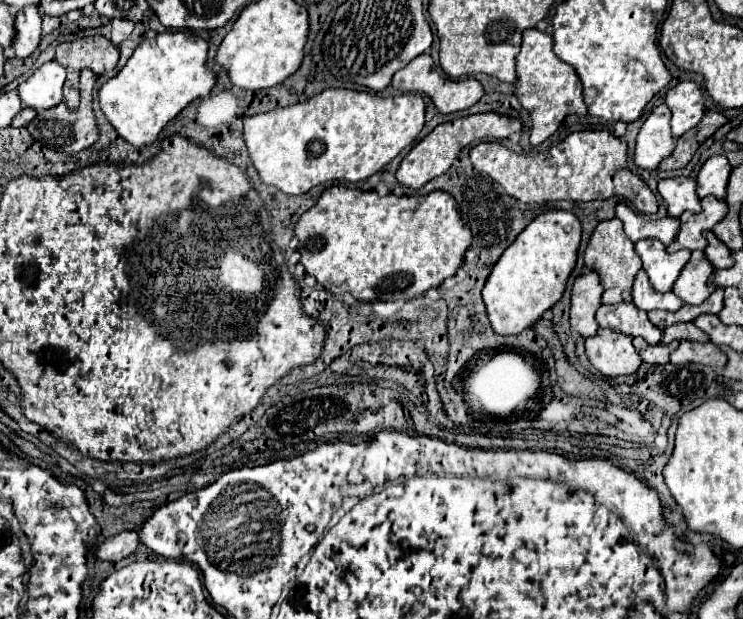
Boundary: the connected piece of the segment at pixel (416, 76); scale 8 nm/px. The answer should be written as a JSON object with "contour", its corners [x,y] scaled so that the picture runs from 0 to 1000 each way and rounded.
{"contour":[[[567,87],[567,90],[561,90],[561,97],[553,97],[545,110],[540,110],[540,116],[534,116],[529,123],[526,139],[532,145],[537,145],[537,149],[564,149],[564,152],[575,152],[583,162],[585,174],[594,184],[607,184],[607,181],[626,178],[626,174],[637,171],[639,165],[645,165],[645,158],[653,152],[647,132],[642,132],[639,126],[629,126],[629,129],[602,129],[602,126],[596,126],[585,113],[585,103],[583,103],[583,97],[580,97],[577,87]]]}

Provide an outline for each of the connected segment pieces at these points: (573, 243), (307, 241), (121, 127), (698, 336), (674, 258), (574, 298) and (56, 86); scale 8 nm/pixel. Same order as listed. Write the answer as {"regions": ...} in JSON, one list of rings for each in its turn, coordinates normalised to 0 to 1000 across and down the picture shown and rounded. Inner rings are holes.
{"regions":[[[[739,339],[728,349],[723,349],[717,355],[717,362],[712,362],[712,368],[707,368],[707,375],[701,375],[701,381],[696,381],[696,388],[674,410],[674,420],[664,430],[664,439],[658,443],[653,465],[650,465],[650,488],[653,488],[664,536],[669,536],[669,540],[704,536],[707,530],[720,523],[731,511],[731,504],[739,501],[758,478],[760,456],[777,423],[779,388],[782,388],[782,362],[779,362],[777,349],[771,349],[769,342],[760,342],[760,339]]],[[[443,300],[429,326],[402,352],[397,381],[413,443],[427,449],[427,456],[448,475],[470,472],[491,488],[559,481],[577,465],[588,465],[599,449],[615,439],[637,384],[634,372],[615,346],[610,317],[602,310],[585,307],[575,317],[510,317],[507,310],[486,310],[464,300]]],[[[219,52],[211,55],[209,61],[195,61],[174,94],[174,100],[166,107],[166,113],[144,129],[133,142],[133,171],[149,204],[157,210],[157,216],[179,233],[182,239],[206,233],[214,220],[214,213],[222,207],[222,200],[236,191],[254,165],[281,155],[287,136],[289,136],[289,120],[276,110],[276,87],[279,87],[279,68],[260,55],[260,52]]],[[[933,520],[925,523],[906,523],[900,530],[892,533],[892,549],[890,556],[900,556],[906,549],[935,549],[935,553],[952,553],[954,543],[949,543],[949,536],[943,536]]],[[[860,388],[855,407],[865,423],[865,436],[873,443],[873,459],[884,472],[900,472],[911,452],[917,433],[925,426],[930,407],[914,404],[900,410],[887,388]]],[[[785,439],[782,446],[774,449],[769,468],[769,504],[766,504],[771,543],[793,546],[803,536],[806,527],[801,520],[801,504],[809,494],[809,472],[812,465],[801,439]]],[[[69,97],[61,100],[55,110],[50,110],[34,132],[28,132],[23,139],[23,149],[34,171],[47,174],[47,181],[58,181],[82,165],[85,132],[87,132],[87,110]]]]}

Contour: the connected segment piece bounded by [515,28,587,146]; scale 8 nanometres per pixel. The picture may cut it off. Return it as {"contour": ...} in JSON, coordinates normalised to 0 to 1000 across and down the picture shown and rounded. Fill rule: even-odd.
{"contour":[[[707,48],[704,52],[704,68],[701,68],[701,84],[696,87],[696,158],[699,168],[715,184],[715,220],[712,229],[715,236],[723,236],[734,223],[739,223],[752,200],[760,194],[766,184],[785,187],[790,184],[790,174],[785,168],[785,152],[782,152],[782,129],[774,120],[774,113],[752,97],[744,87],[744,61],[742,55],[725,52],[725,48]]]}

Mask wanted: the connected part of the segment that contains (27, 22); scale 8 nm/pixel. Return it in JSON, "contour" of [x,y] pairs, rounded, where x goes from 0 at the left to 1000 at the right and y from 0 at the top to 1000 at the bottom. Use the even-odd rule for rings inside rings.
{"contour":[[[50,6],[34,10],[23,19],[20,48],[23,48],[23,58],[17,65],[20,90],[36,94],[50,78],[52,61],[55,61],[55,23],[52,23]]]}

